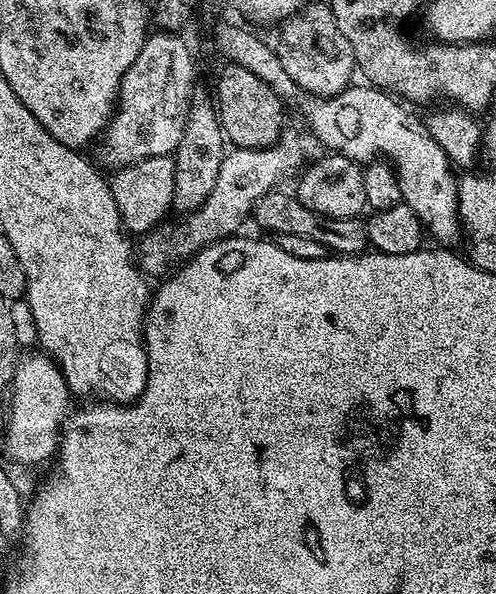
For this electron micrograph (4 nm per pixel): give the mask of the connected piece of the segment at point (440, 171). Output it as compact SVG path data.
M352 84L331 98L311 96L306 99L308 102L303 106L303 114L307 117L307 122L311 125L316 140L324 146L324 151L340 154L360 164L376 160L390 162L395 167L395 175L399 181L401 202L411 208L416 216L422 220L424 231L430 237L432 234L439 241L436 243L447 248L454 247L454 242L461 238L459 187L456 171L445 156L445 152L441 152L441 144L437 144L437 140L433 140L433 136L429 136L426 121L421 120L415 114L410 114L407 111L410 109L402 101L396 100L390 93L370 84L362 85Z

